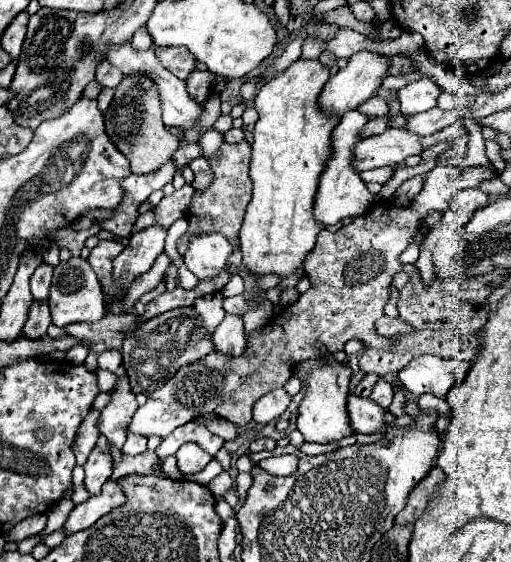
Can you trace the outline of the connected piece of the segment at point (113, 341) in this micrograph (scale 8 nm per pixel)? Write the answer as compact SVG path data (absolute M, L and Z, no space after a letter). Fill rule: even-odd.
M106 311L106 315L96 321L96 323L70 323L64 327L64 331L72 337L78 337L78 339L86 339L90 345L90 352L84 362L86 368L89 371L94 371L98 369L97 366L97 355L100 351L106 351L106 349L120 349L122 347L122 339L126 337L126 327L134 327L134 319L138 317L132 317L128 313L120 313L120 315L114 315L112 311Z

